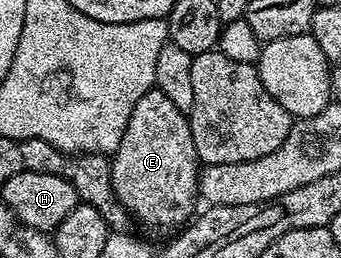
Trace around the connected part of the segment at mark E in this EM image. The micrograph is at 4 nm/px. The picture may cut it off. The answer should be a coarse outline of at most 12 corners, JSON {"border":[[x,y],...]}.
{"border":[[144,92],[110,158],[120,204],[154,238],[195,217],[187,115]]}

